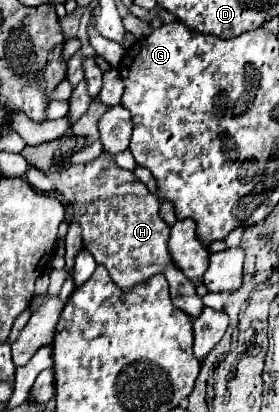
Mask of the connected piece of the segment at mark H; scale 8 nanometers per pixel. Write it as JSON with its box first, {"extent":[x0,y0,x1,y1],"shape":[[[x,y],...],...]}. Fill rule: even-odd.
{"extent":[56,152,204,316],"shape":[[[104,152],[90,162],[66,168],[56,184],[56,192],[60,192],[64,202],[72,204],[72,220],[82,226],[84,248],[88,248],[98,264],[106,266],[122,290],[132,290],[150,276],[164,274],[170,284],[172,302],[190,316],[200,314],[204,304],[196,294],[196,286],[168,256],[170,226],[158,216],[158,200],[130,170],[120,168],[112,154]]]}

